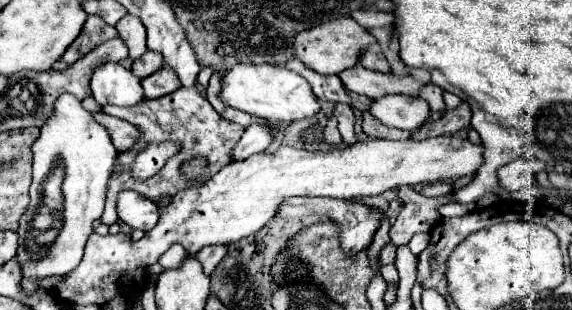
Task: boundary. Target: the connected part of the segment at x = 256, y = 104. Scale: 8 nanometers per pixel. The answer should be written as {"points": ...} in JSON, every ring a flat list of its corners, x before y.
{"points":[[236,64,220,80,218,98,232,108,248,112,256,118,266,118,272,122,294,122,300,118,310,118,320,110,316,96,312,94,310,84,296,72,286,70,284,66,272,64]]}

